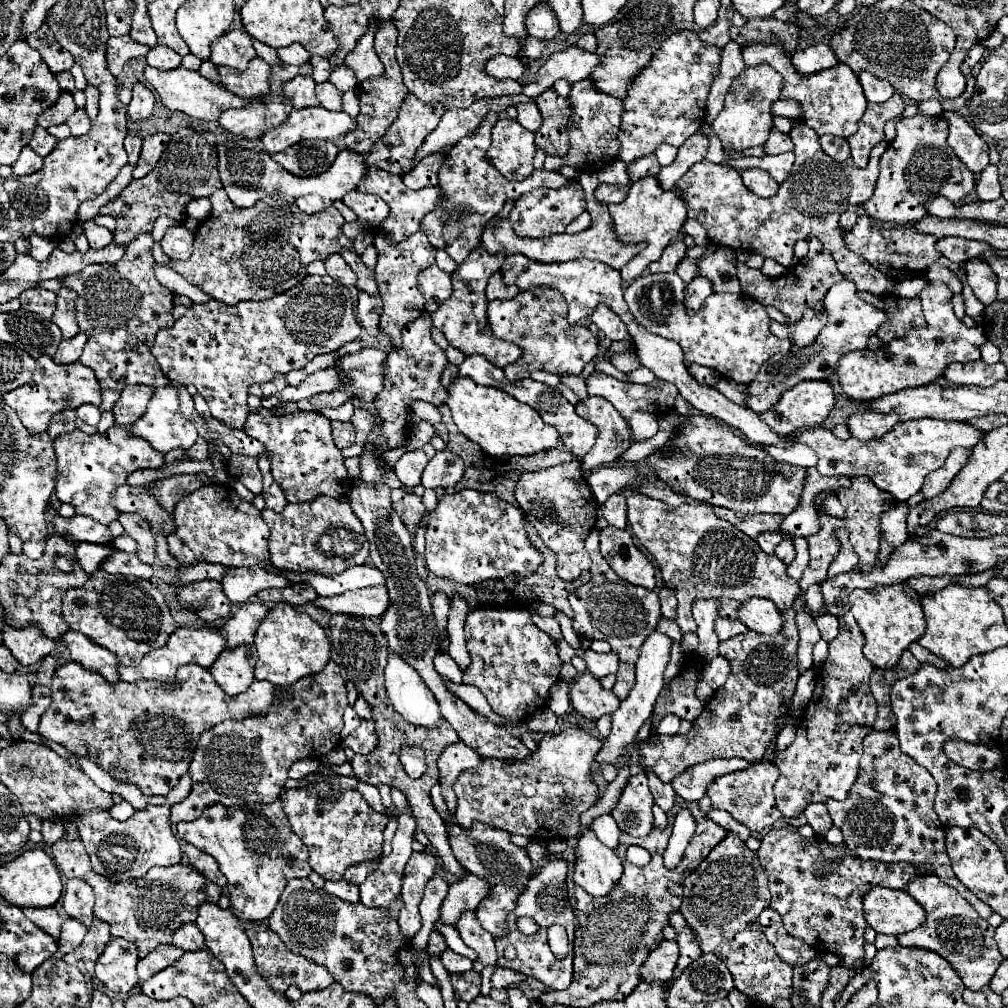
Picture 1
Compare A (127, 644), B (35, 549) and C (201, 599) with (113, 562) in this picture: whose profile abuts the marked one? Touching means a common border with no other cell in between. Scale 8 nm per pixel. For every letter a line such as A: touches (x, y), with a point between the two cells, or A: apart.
A: touches (123, 574)
B: apart
C: apart

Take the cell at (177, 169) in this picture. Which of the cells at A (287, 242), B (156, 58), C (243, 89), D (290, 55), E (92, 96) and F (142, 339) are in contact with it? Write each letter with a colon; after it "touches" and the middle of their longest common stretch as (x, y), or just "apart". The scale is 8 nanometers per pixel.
A: touches (213, 191)
B: apart
C: apart
D: apart
E: apart
F: touches (137, 235)

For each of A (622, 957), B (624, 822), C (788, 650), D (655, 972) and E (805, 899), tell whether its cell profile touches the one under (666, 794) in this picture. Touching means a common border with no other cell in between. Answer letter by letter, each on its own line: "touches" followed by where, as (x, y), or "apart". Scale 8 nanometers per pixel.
A: touches (673, 804)
B: touches (649, 787)
C: touches (658, 776)
D: apart
E: apart

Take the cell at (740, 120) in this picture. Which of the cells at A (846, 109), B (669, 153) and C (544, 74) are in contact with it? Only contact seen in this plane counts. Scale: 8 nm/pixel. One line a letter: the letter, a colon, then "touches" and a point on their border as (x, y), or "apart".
A: touches (773, 70)
B: apart
C: apart

